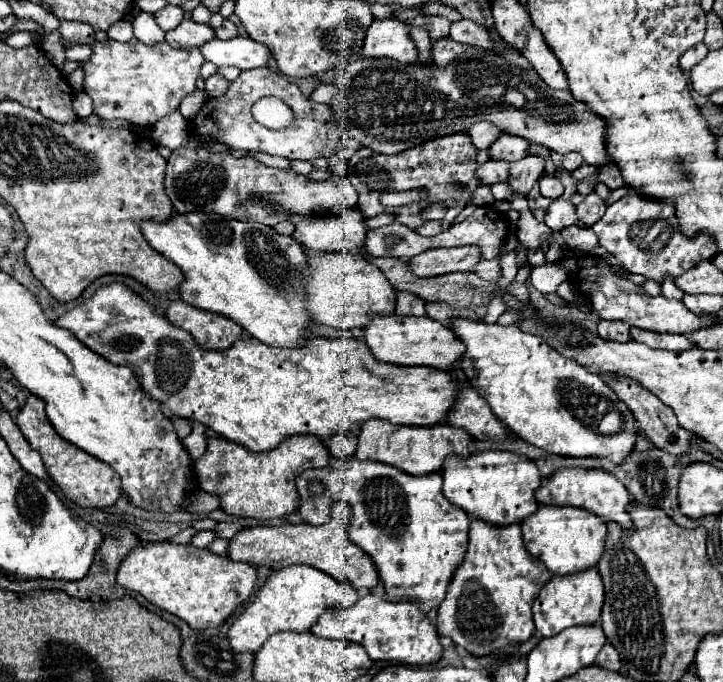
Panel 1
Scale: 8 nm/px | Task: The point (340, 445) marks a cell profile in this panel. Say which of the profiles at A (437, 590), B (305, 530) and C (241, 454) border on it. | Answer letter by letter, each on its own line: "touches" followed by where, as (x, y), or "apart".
A: touches (341, 458)
B: apart
C: touches (328, 449)

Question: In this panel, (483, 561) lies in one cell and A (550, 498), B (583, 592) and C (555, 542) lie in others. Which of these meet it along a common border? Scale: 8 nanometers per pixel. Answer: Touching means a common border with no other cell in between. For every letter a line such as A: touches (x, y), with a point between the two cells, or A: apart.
A: apart
B: touches (535, 600)
C: touches (532, 553)

